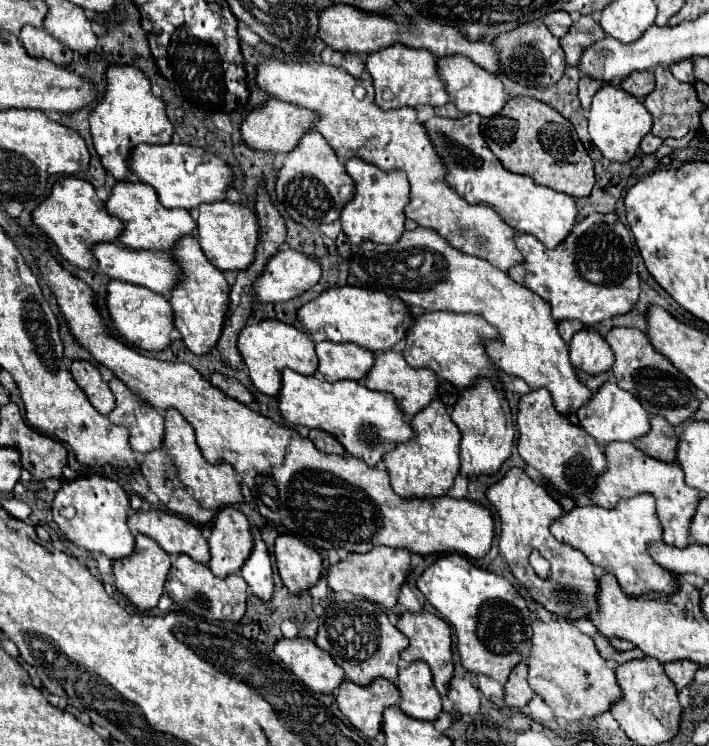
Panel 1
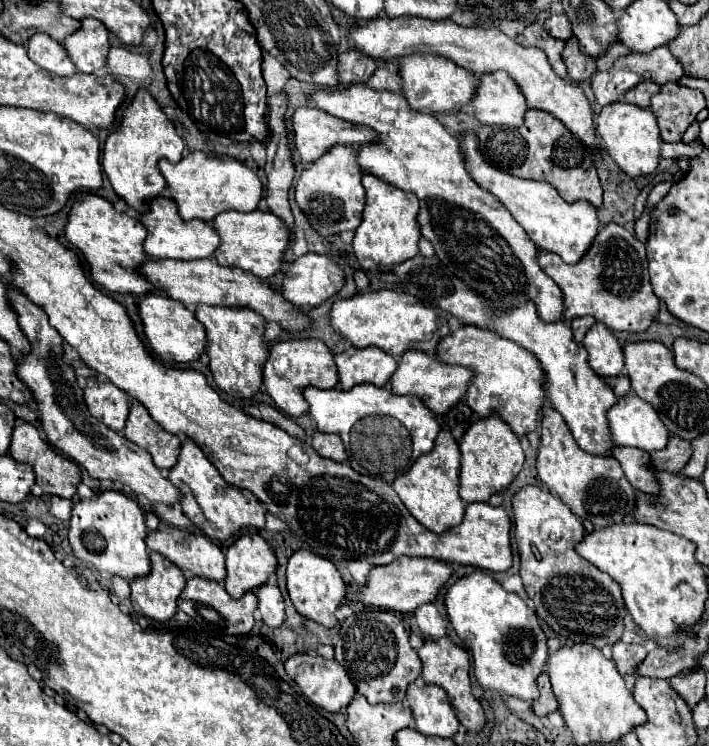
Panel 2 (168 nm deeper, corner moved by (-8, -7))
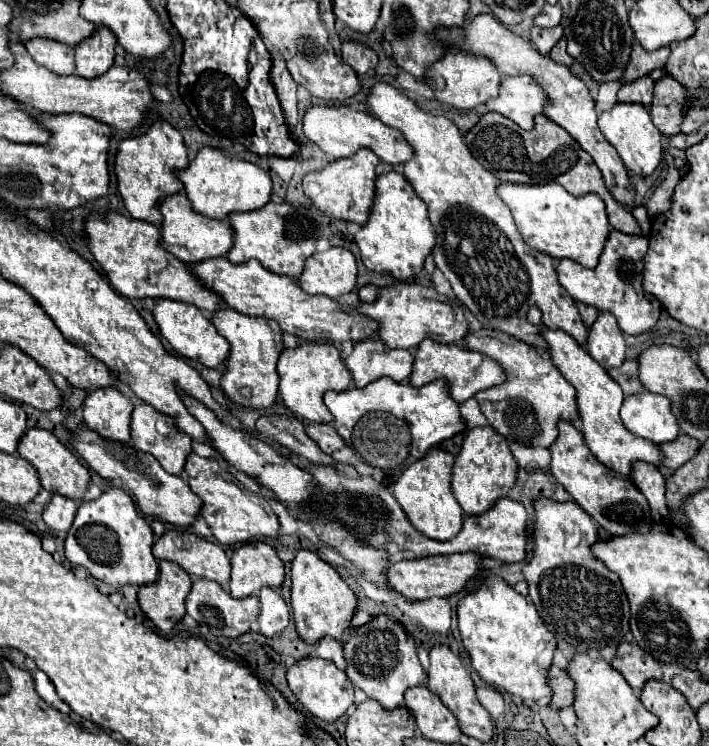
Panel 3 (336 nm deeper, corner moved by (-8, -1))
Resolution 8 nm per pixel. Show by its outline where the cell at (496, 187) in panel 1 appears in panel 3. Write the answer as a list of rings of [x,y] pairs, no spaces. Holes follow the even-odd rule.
[[[502,183],[498,193],[510,207],[520,235],[532,249],[554,259],[574,259],[584,267],[598,265],[598,257],[610,233],[606,205],[598,195],[588,193],[582,197],[572,197],[558,183],[530,187]]]

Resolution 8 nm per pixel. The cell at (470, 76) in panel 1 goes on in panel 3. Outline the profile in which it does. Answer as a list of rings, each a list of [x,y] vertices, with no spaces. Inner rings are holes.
[[[528,75],[520,77],[504,77],[500,95],[488,101],[488,109],[502,113],[504,117],[518,123],[522,129],[530,131],[534,127],[534,117],[544,113],[548,103],[548,95],[544,89],[532,81]]]

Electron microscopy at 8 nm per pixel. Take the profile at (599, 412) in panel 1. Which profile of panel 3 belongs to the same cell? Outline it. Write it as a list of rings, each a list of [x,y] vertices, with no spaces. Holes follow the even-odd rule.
[[[650,391],[626,397],[620,417],[628,431],[654,441],[656,445],[674,441],[680,433],[670,399],[654,395]]]

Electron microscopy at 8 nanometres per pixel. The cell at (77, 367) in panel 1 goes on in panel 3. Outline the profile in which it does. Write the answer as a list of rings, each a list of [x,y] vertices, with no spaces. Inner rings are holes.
[[[96,389],[84,401],[84,425],[104,439],[128,443],[132,403],[118,389]]]

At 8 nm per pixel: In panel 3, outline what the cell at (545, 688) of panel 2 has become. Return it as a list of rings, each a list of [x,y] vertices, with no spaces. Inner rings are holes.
[[[554,665],[550,669],[548,683],[552,685],[552,691],[554,691],[552,707],[570,707],[574,703],[574,681],[564,669]]]

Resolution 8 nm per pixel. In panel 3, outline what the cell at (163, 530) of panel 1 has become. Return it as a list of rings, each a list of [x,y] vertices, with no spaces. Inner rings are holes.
[[[170,529],[166,531],[152,547],[154,557],[156,559],[166,559],[172,563],[178,563],[186,573],[194,575],[194,577],[202,577],[202,579],[210,579],[220,583],[224,589],[228,589],[228,581],[230,581],[230,559],[224,553],[224,549],[218,543],[206,541],[186,529]]]

